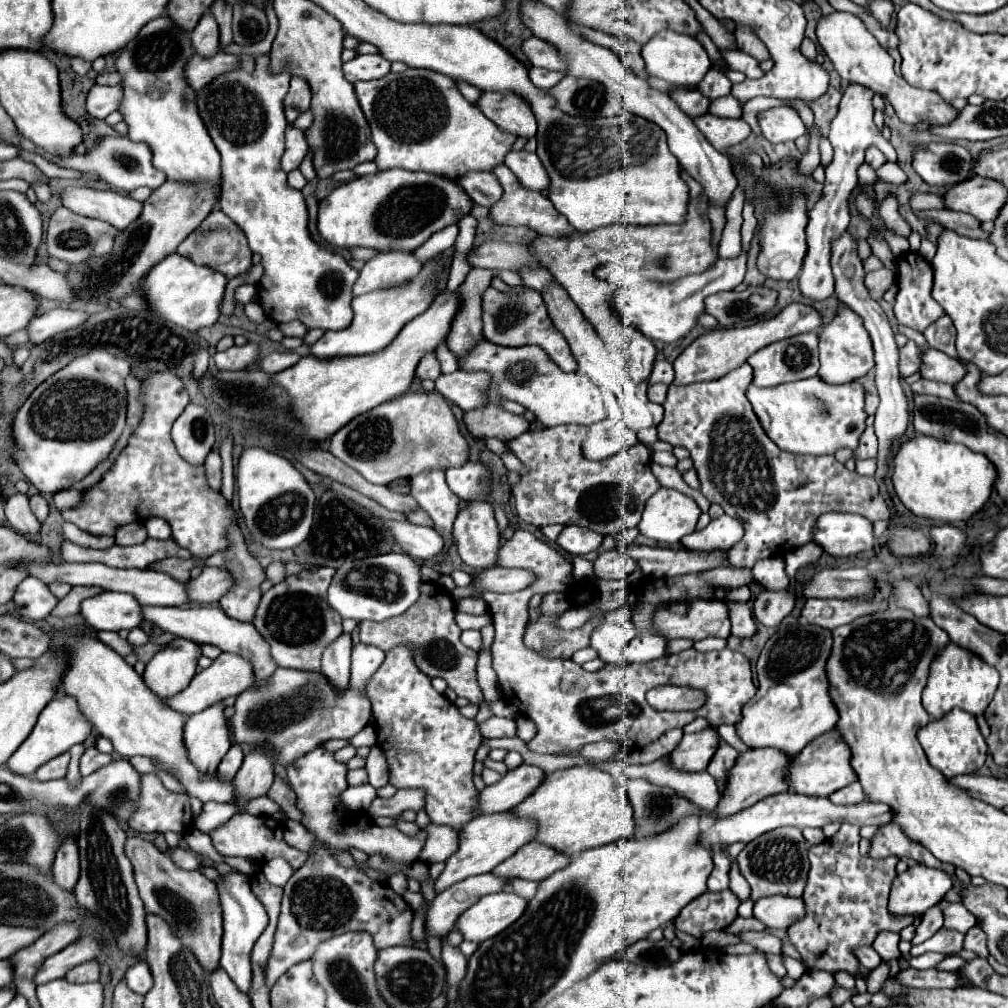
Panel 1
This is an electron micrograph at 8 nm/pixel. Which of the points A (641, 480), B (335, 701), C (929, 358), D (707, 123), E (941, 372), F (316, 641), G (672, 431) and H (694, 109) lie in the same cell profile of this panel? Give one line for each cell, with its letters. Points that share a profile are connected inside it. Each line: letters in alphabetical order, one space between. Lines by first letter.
A
B
C E
D
F
G
H

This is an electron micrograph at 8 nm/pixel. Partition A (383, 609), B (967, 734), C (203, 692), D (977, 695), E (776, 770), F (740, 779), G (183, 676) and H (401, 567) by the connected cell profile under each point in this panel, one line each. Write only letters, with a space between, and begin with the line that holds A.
A H
B
C
D
E F
G

